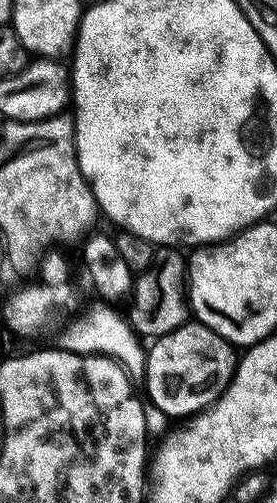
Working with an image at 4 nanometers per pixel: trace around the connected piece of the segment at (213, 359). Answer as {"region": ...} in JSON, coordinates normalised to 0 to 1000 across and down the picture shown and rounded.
{"region":[[[671,640],[563,670],[523,702],[520,785],[534,801],[610,827],[682,831],[780,799],[834,759],[856,732],[859,702],[823,676],[740,644]]]}

